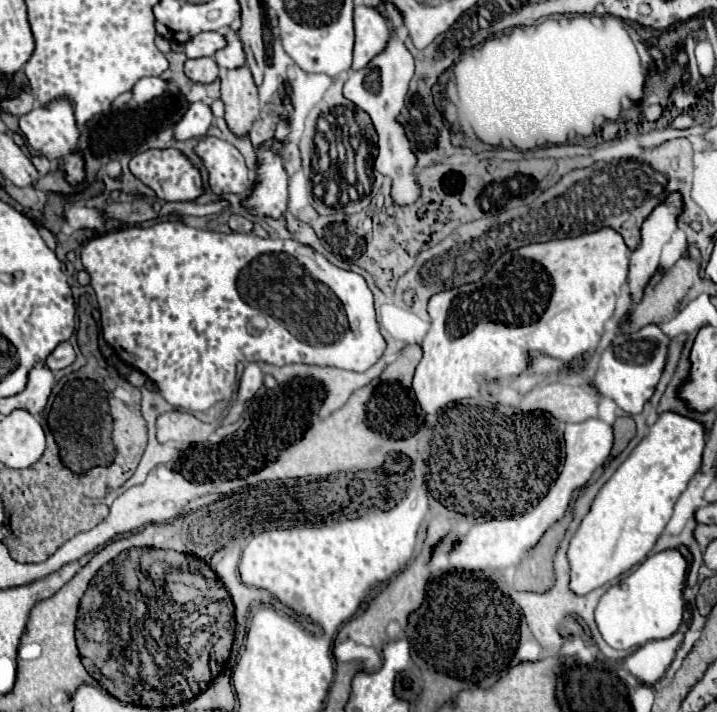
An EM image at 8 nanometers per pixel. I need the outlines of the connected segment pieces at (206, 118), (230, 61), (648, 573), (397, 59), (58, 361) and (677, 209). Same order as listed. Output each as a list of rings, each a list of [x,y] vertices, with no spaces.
[[[194,102],[184,114],[184,118],[176,124],[176,140],[202,138],[208,132],[212,120],[214,116],[212,116],[210,106],[204,102]]]
[[[228,30],[224,34],[224,38],[226,38],[226,46],[214,54],[218,66],[224,66],[224,68],[242,66],[244,64],[244,50],[242,50],[242,42],[238,38],[238,30]]]
[[[668,548],[648,556],[632,574],[610,586],[596,608],[596,624],[604,640],[612,648],[628,650],[640,648],[650,640],[670,638],[682,622],[686,570],[688,562],[682,552],[678,548]]]
[[[384,2],[384,8],[386,8],[384,10],[386,18],[390,22],[390,30],[392,30],[390,40],[388,40],[386,48],[368,62],[368,66],[364,66],[362,70],[356,70],[346,80],[344,96],[350,102],[354,102],[358,108],[362,108],[370,114],[370,118],[374,122],[374,128],[378,132],[378,156],[374,160],[374,170],[382,172],[388,178],[392,178],[392,198],[394,198],[394,202],[400,204],[400,206],[408,206],[420,194],[420,188],[418,188],[416,178],[414,178],[416,156],[412,154],[410,142],[404,136],[404,128],[396,122],[396,116],[404,108],[404,100],[406,100],[406,94],[408,94],[408,84],[414,76],[414,58],[402,42],[402,34],[400,34],[400,28],[404,26],[402,12],[396,8],[394,2]]]
[[[62,342],[62,344],[58,344],[56,350],[46,358],[46,366],[48,366],[52,372],[56,372],[56,370],[62,370],[62,368],[70,366],[70,364],[74,362],[74,358],[76,358],[76,354],[74,354],[70,342]]]
[[[672,192],[668,194],[652,212],[650,216],[642,222],[642,228],[640,228],[640,244],[638,248],[630,254],[630,302],[636,304],[644,292],[644,284],[650,280],[650,276],[656,272],[658,268],[658,260],[660,260],[660,252],[662,252],[662,246],[666,242],[670,242],[672,234],[678,230],[678,218],[680,214],[684,212],[684,200],[682,200],[682,194],[680,192]]]

